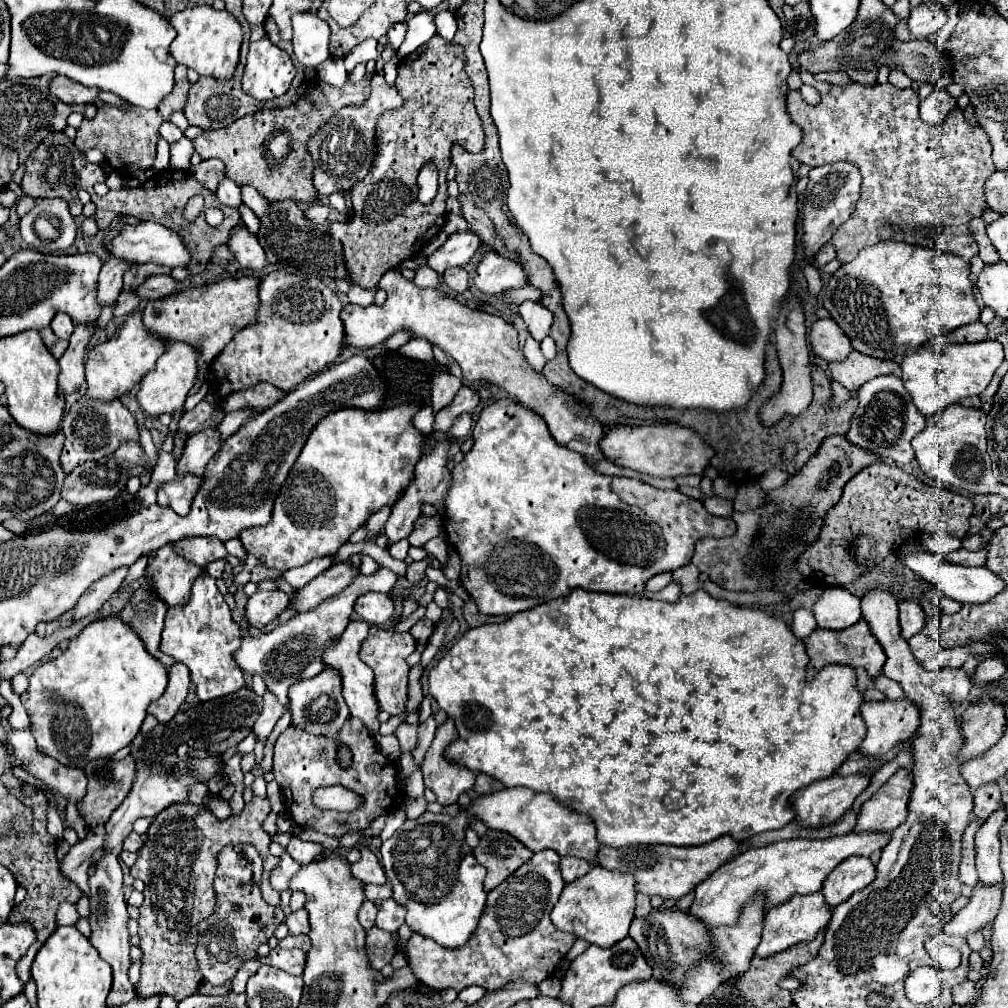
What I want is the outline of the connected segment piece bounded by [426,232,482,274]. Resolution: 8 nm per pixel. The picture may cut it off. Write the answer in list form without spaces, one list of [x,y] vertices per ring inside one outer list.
[[[456,232],[436,252],[432,252],[426,258],[426,264],[438,274],[444,274],[452,266],[466,266],[470,258],[476,254],[480,244],[482,240],[476,234]]]

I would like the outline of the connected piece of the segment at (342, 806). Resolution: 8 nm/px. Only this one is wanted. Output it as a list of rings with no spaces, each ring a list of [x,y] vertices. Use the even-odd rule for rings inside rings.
[[[324,786],[314,792],[312,802],[320,810],[352,812],[362,804],[362,796],[356,796],[356,792],[350,792],[344,786]]]

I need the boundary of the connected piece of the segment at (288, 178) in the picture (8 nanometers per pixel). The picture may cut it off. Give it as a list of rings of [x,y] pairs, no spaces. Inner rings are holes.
[[[370,76],[362,78],[358,84],[346,84],[344,88],[332,88],[316,80],[304,96],[290,108],[278,110],[260,110],[256,114],[244,116],[230,128],[208,130],[194,140],[194,146],[202,158],[220,158],[226,164],[226,176],[238,186],[250,184],[268,200],[296,200],[302,208],[308,208],[318,200],[318,190],[312,184],[312,170],[306,168],[306,162],[312,158],[308,152],[310,136],[326,122],[334,112],[344,106],[364,104],[370,94]],[[278,136],[284,142],[278,146]],[[304,164],[304,170],[298,166]]]

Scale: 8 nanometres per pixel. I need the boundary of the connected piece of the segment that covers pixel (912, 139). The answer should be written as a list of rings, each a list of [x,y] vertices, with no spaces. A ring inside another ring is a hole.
[[[850,84],[844,88],[834,86],[830,94],[822,96],[820,104],[816,106],[806,104],[800,92],[792,90],[786,96],[788,114],[804,132],[802,142],[792,150],[792,156],[800,164],[821,166],[846,160],[856,162],[862,170],[860,200],[852,216],[836,230],[830,240],[842,264],[852,262],[862,248],[890,238],[942,252],[952,252],[962,256],[966,262],[978,256],[978,244],[968,230],[968,222],[988,208],[984,202],[984,182],[986,176],[994,174],[996,170],[990,158],[992,148],[988,136],[980,126],[968,124],[960,108],[950,112],[944,124],[932,126],[920,118],[918,104],[920,98],[912,88],[900,90],[892,84]]]

